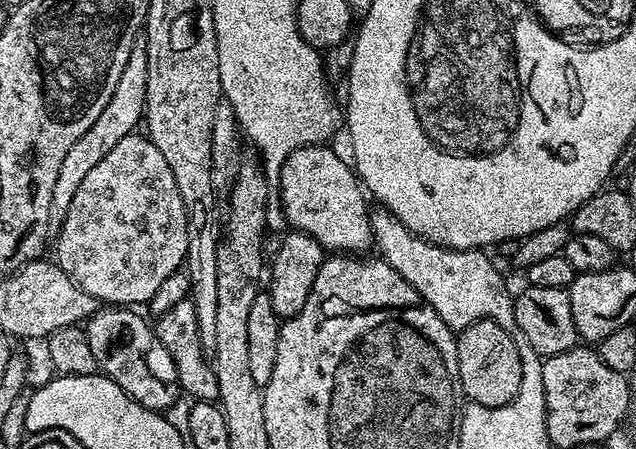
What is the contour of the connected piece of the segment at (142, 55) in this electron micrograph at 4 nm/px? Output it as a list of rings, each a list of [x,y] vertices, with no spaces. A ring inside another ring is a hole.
[[[143,46],[133,48],[130,58],[126,58],[126,67],[122,69],[122,75],[118,77],[118,86],[114,86],[114,94],[110,94],[110,102],[106,102],[102,114],[98,114],[98,122],[70,146],[70,154],[62,161],[62,167],[58,170],[58,178],[54,181],[54,190],[50,197],[50,222],[52,228],[58,230],[70,210],[70,202],[74,202],[74,194],[78,194],[78,186],[82,186],[82,178],[122,142],[122,138],[133,135],[136,127],[141,127],[144,119],[144,103],[146,102],[146,78],[148,77],[148,52]]]

